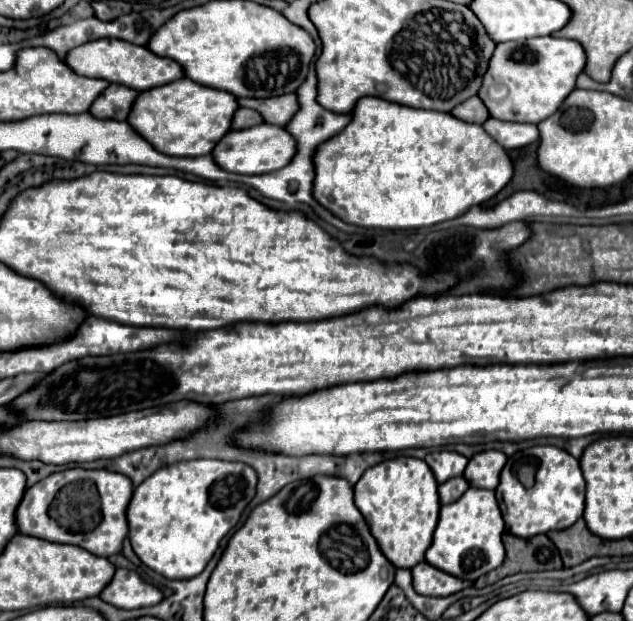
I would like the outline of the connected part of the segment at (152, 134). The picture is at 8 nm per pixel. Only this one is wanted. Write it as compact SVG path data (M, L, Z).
M187 77L139 93L135 109L127 119L137 133L141 133L157 151L175 157L199 157L213 151L213 147L231 131L231 117L239 109L237 97L199 85Z

